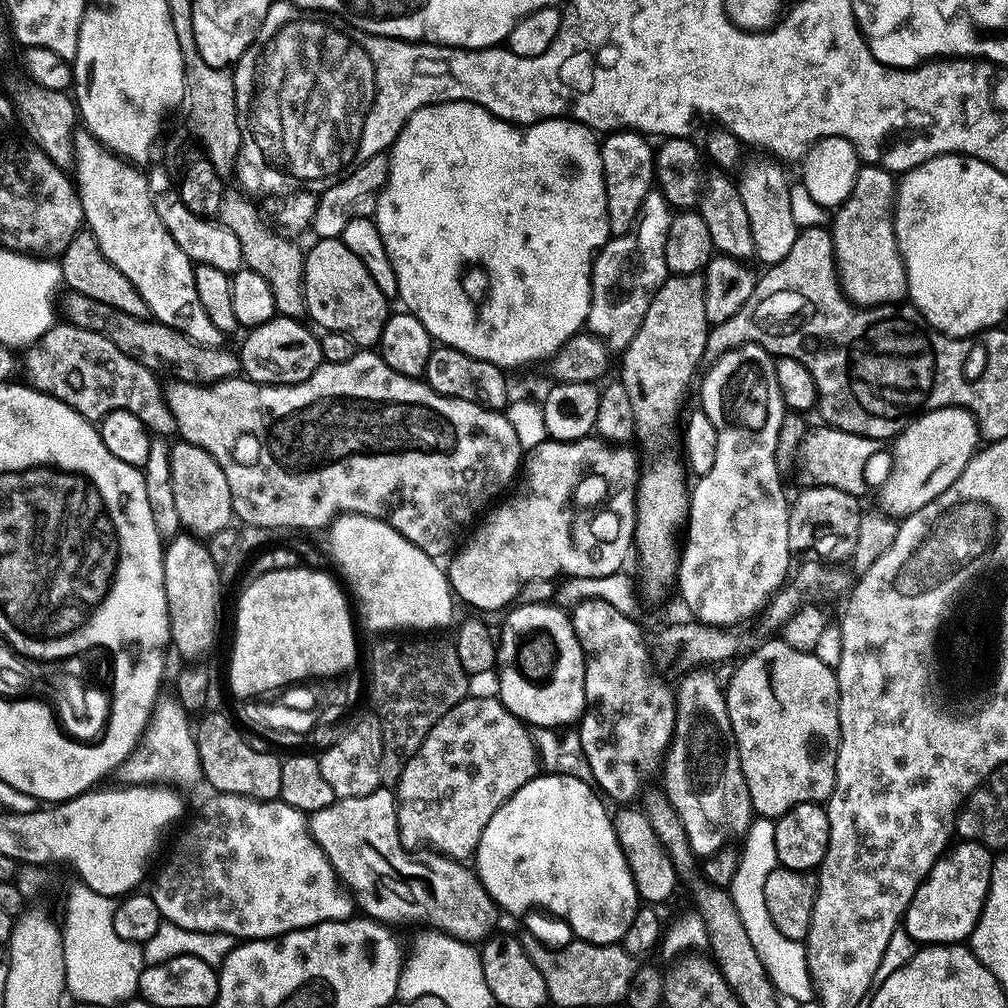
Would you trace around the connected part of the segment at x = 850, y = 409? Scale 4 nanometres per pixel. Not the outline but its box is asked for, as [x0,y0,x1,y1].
[704,227,1000,442]

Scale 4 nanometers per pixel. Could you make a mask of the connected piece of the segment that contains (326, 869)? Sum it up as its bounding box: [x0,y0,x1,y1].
[150,794,354,940]

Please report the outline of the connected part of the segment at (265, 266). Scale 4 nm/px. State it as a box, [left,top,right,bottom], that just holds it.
[218,195,306,317]

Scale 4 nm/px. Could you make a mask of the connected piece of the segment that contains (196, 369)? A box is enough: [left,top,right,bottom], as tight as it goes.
[58,291,240,384]

